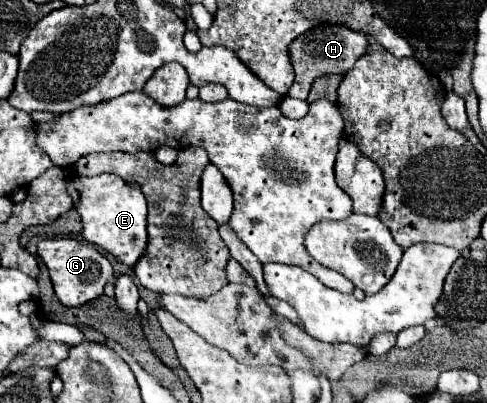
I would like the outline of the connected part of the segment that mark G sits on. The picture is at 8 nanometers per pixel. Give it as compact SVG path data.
M57 237L57 239L43 239L37 245L37 255L49 269L51 283L55 295L65 307L79 307L87 301L93 301L103 295L103 287L113 275L111 263L97 251L95 245L89 245L77 237Z

